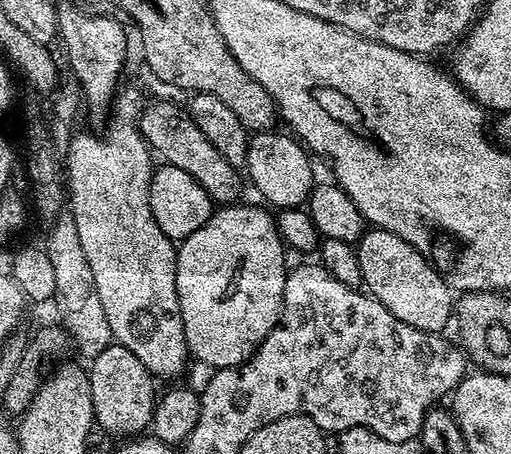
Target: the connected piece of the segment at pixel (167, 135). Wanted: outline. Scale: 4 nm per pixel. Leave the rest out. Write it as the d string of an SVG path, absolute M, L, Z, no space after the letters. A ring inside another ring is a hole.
M156 101L153 105L145 104L138 118L138 124L140 134L144 136L144 141L153 154L163 164L179 167L192 178L198 179L198 187L202 187L202 191L206 191L206 195L210 195L213 202L226 206L241 200L241 170L235 165L226 163L226 159L222 159L222 155L210 144L210 139L206 139L206 135L198 131L198 127L181 106L179 109L168 101Z

